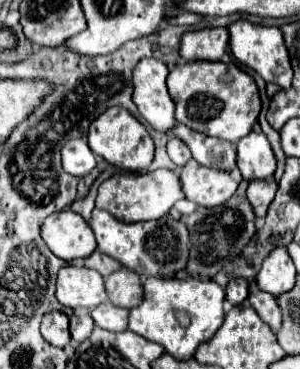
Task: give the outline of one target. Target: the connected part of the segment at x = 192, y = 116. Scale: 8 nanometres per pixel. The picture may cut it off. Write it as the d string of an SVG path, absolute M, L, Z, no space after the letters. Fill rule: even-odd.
M181 63L169 73L167 87L171 99L175 101L175 119L179 123L187 125L193 131L231 143L237 143L241 137L251 133L261 111L261 97L253 77L241 71L235 63Z

